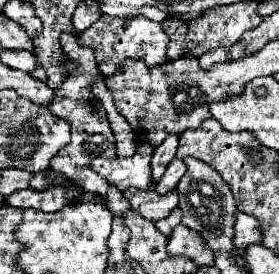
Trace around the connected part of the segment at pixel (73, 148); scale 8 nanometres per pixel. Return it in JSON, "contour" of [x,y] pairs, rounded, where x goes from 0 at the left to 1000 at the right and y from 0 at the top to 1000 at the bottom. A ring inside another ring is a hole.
{"contour":[[[219,120],[219,172],[247,215],[269,215],[283,230],[283,252],[269,266],[240,274],[233,303],[211,325],[197,325],[197,361],[176,383],[183,412],[197,412],[204,427],[233,434],[254,456],[254,515],[183,580],[183,617],[197,631],[233,639],[247,668],[276,668],[283,690],[376,719],[391,668],[326,617],[326,588],[333,588],[333,573],[412,580],[419,558],[412,558],[412,500],[384,449],[376,398],[362,376],[348,376],[348,361],[319,332],[319,318],[362,266],[348,252],[333,179],[283,164],[269,120]]]}

